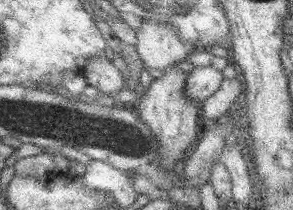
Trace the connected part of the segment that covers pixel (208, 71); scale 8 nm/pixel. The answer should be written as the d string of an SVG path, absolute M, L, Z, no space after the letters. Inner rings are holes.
M198 66L187 77L185 93L190 99L202 103L220 89L224 80L223 70L218 71L212 66Z

